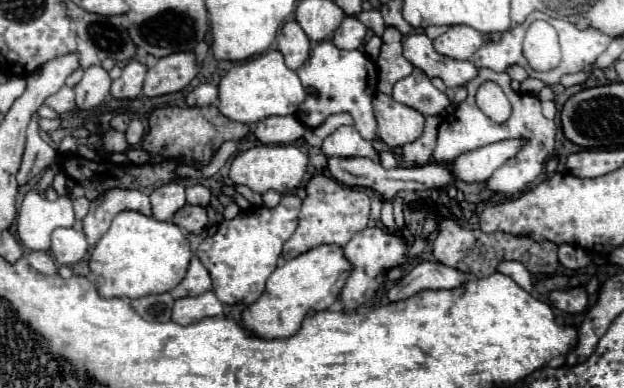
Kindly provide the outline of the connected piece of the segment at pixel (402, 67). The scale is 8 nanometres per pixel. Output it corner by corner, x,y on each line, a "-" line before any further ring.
393,27
385,29
381,55
377,59
377,69
379,69
377,89
387,95
391,95
391,89
395,85
395,75
409,75
413,71
413,65
401,55
401,41
403,35
397,29

